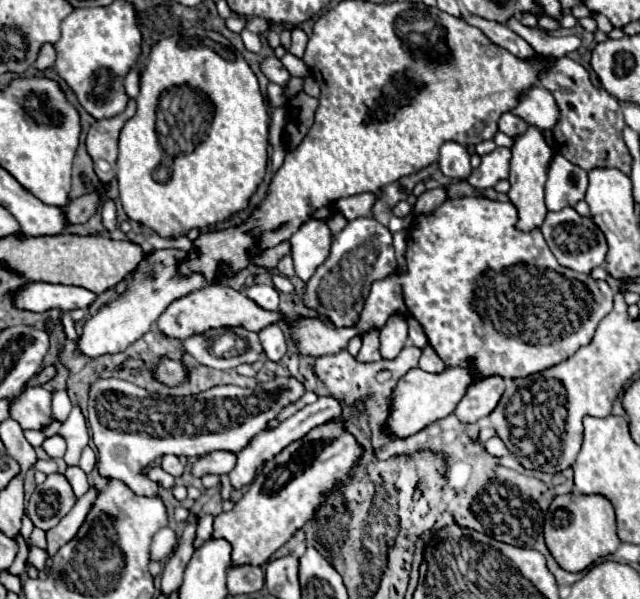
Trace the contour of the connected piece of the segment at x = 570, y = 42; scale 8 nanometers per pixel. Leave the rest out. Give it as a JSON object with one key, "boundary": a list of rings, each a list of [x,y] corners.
{"boundary":[[[511,16],[505,22],[505,26],[511,28],[515,34],[519,34],[535,52],[539,52],[543,56],[561,58],[567,52],[573,52],[573,50],[577,50],[581,46],[581,38],[577,38],[577,36],[561,36],[561,38],[557,38],[557,36],[551,36],[551,34],[547,34],[543,30],[521,24],[521,20],[517,16]]]}

